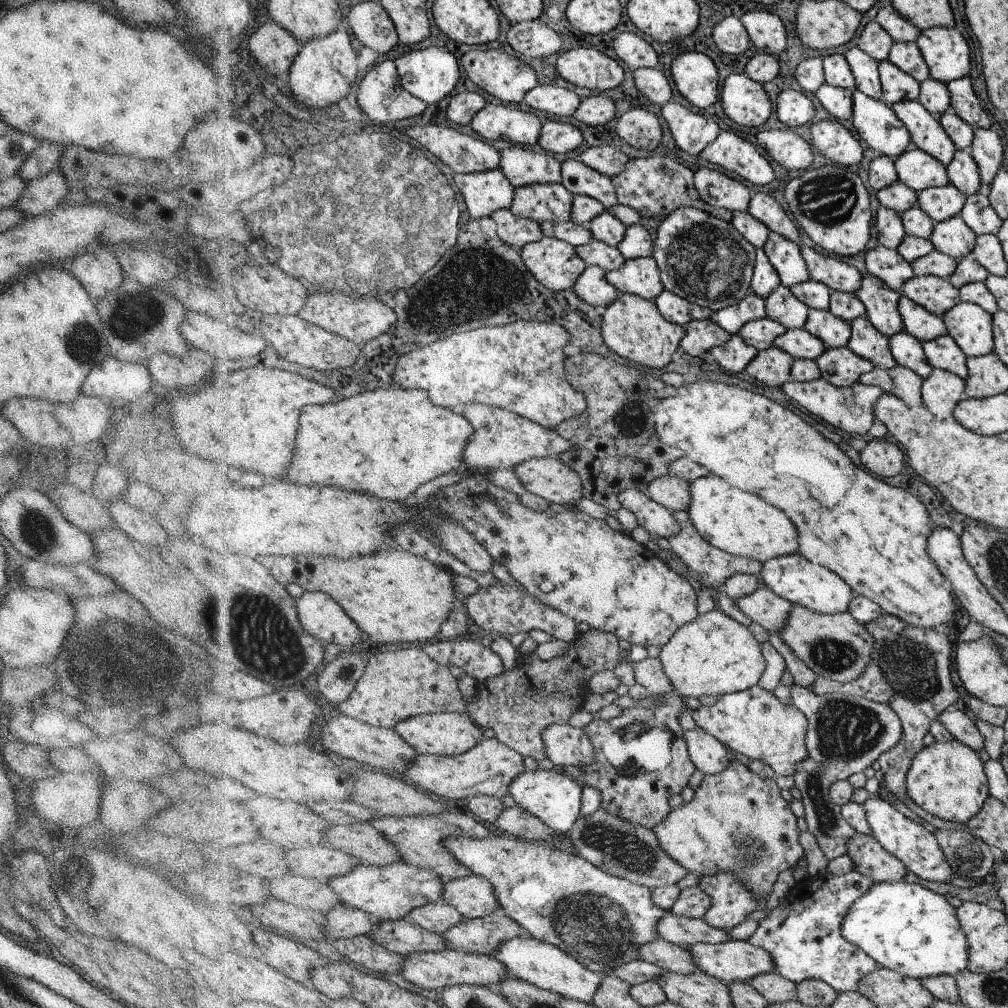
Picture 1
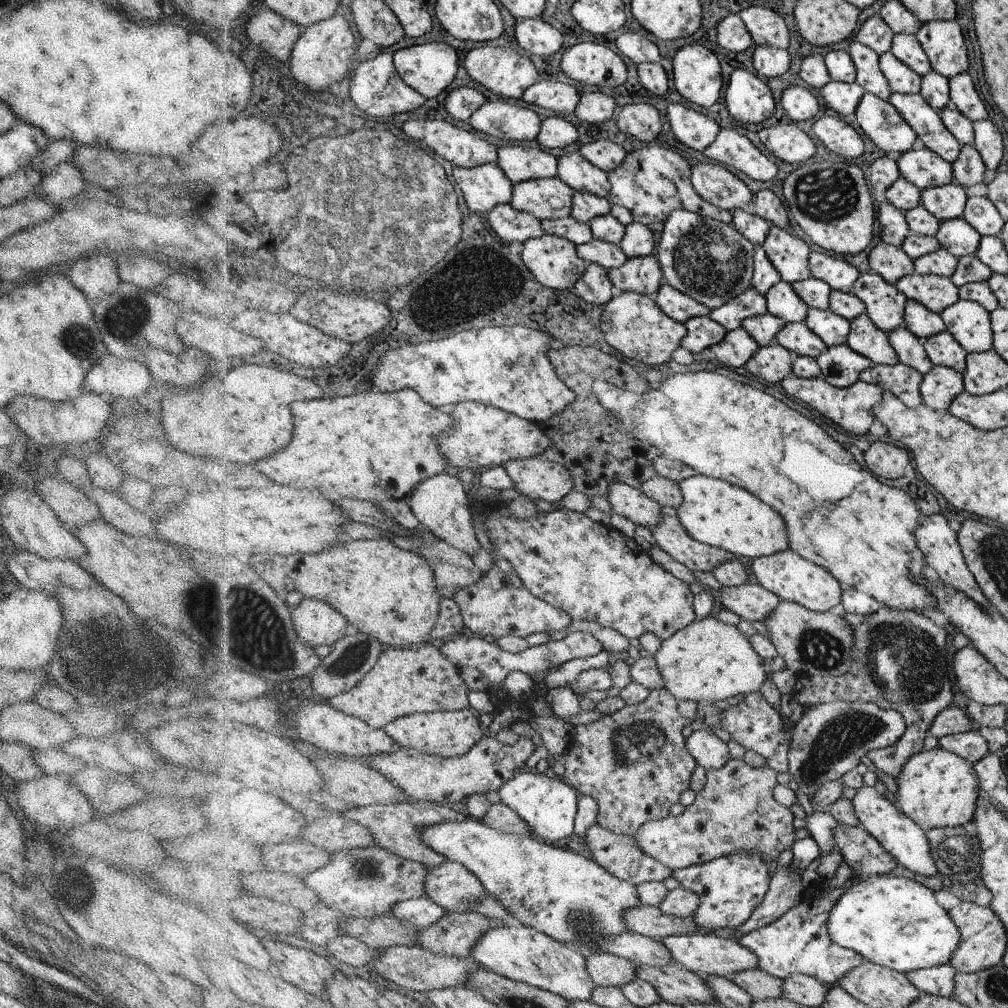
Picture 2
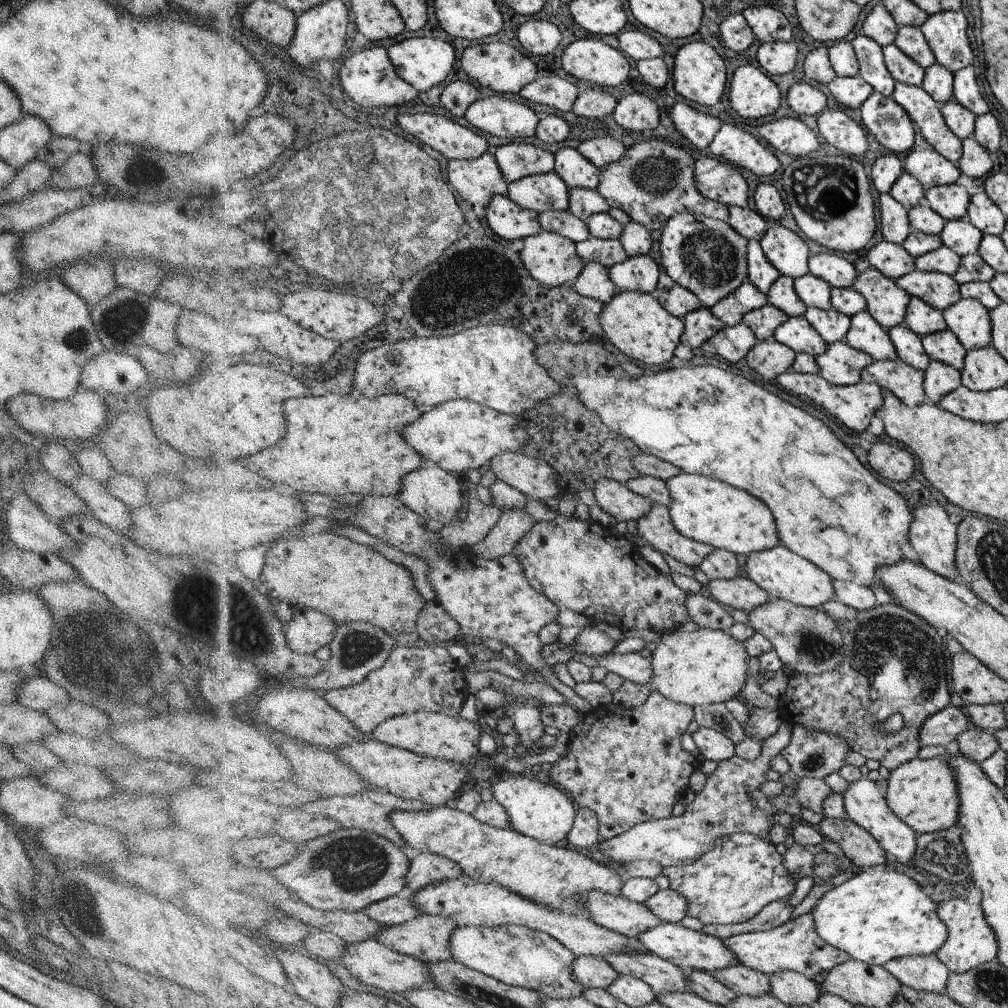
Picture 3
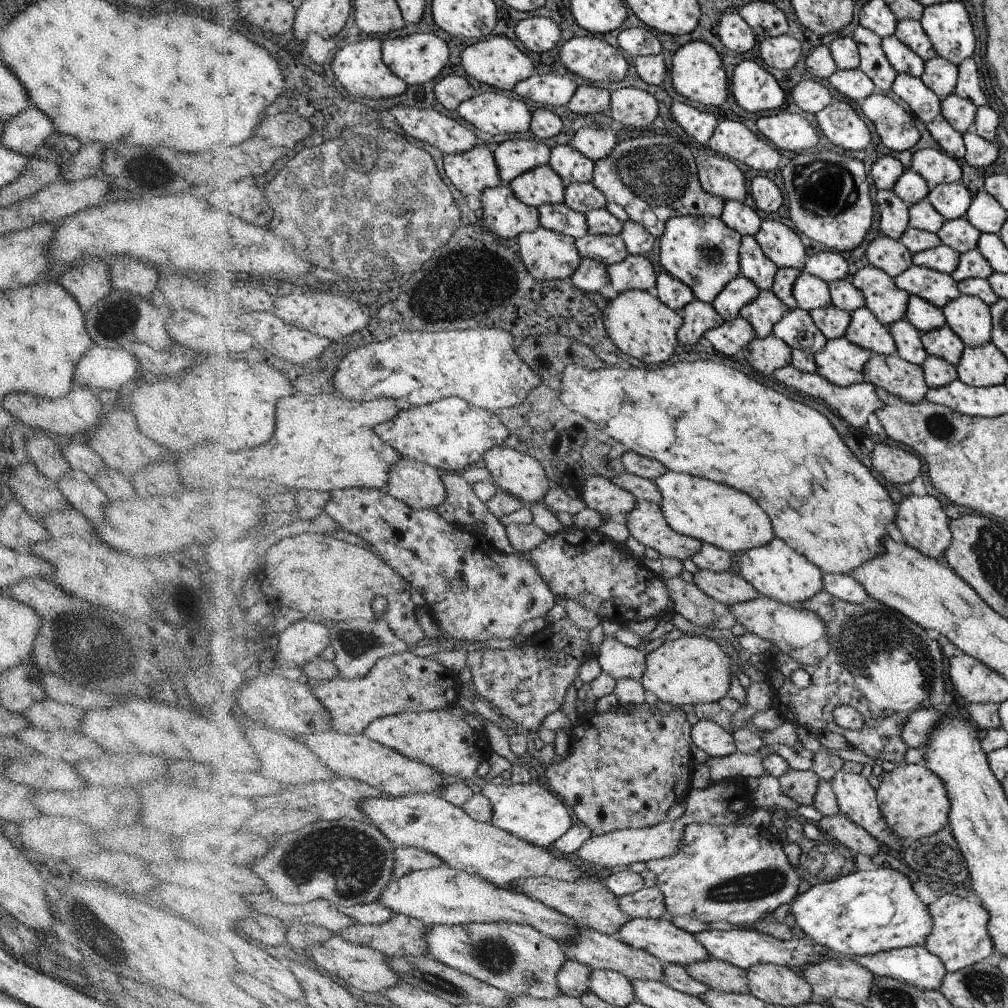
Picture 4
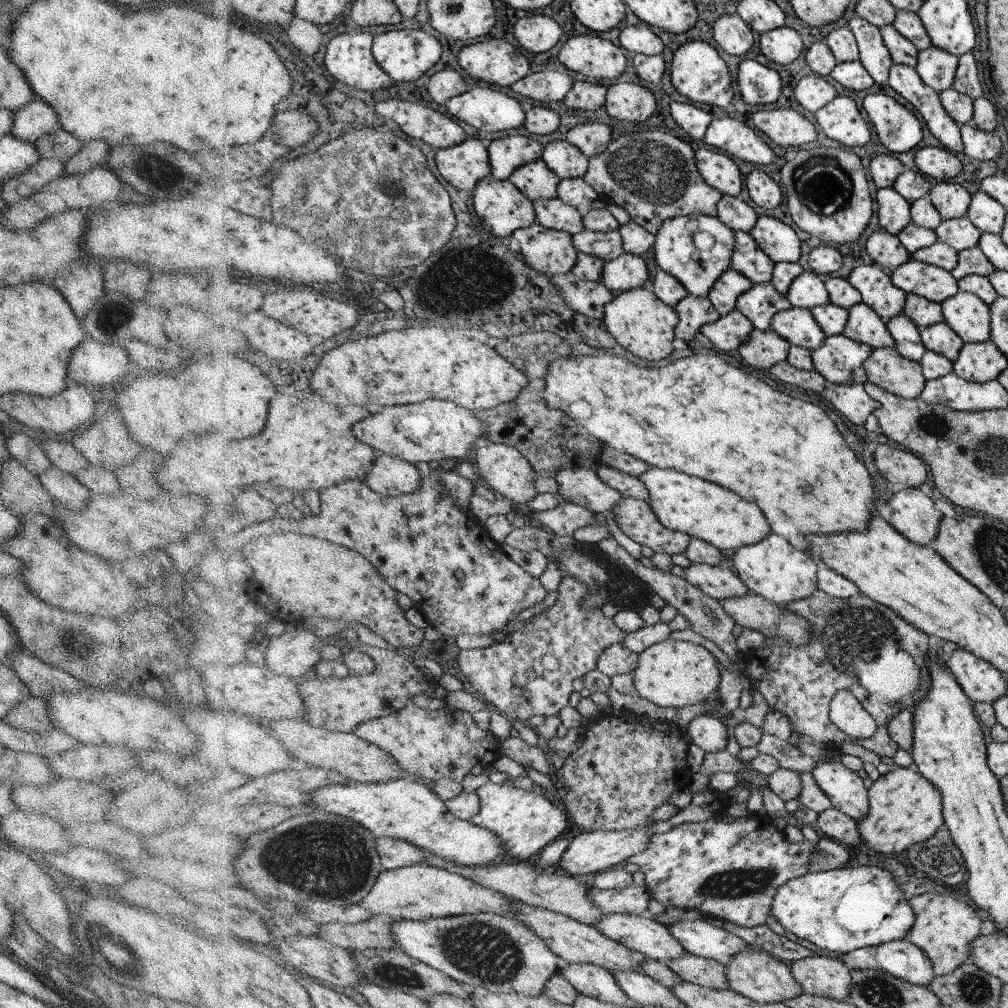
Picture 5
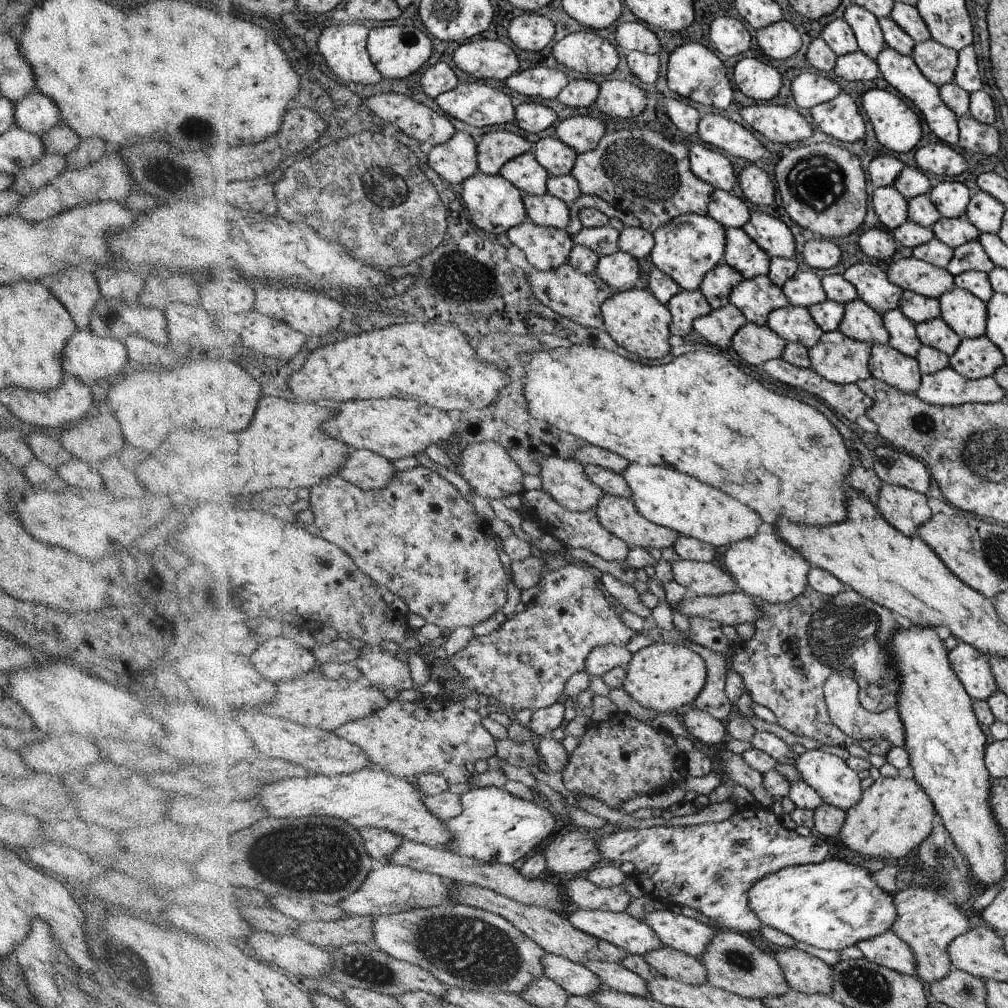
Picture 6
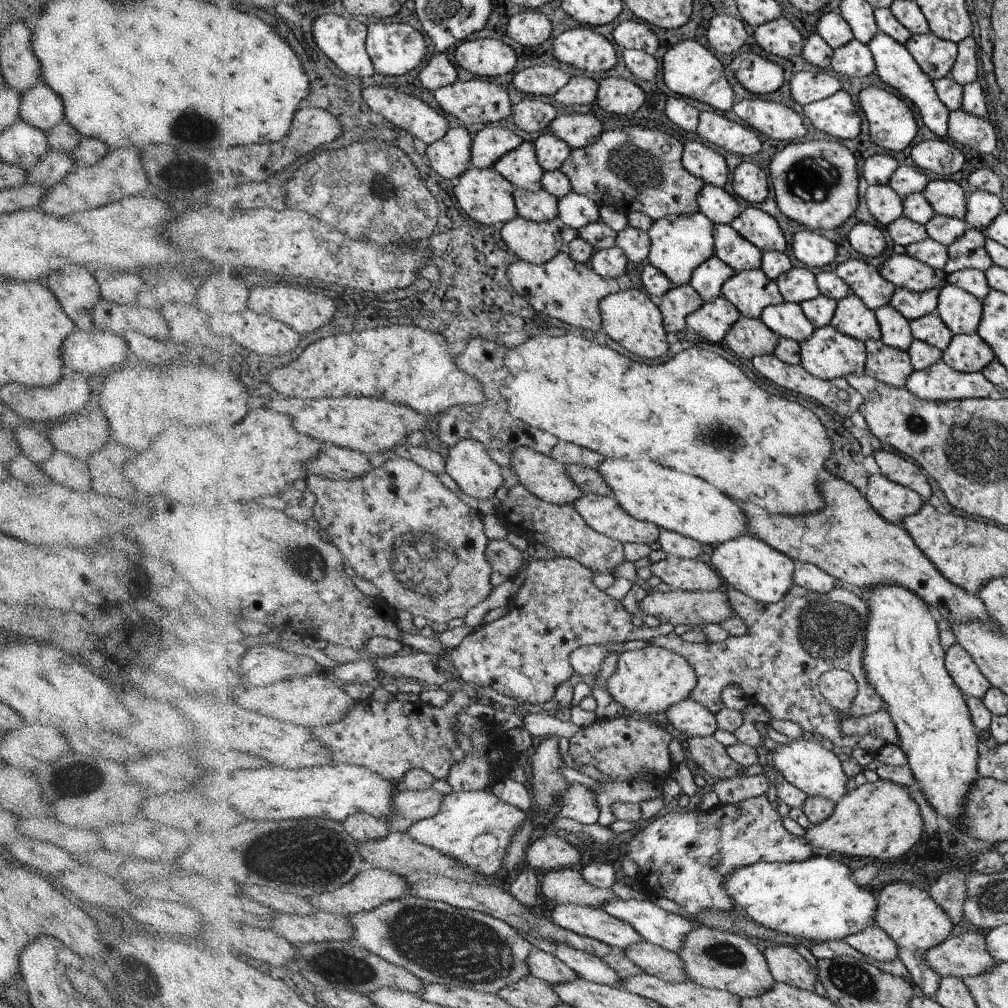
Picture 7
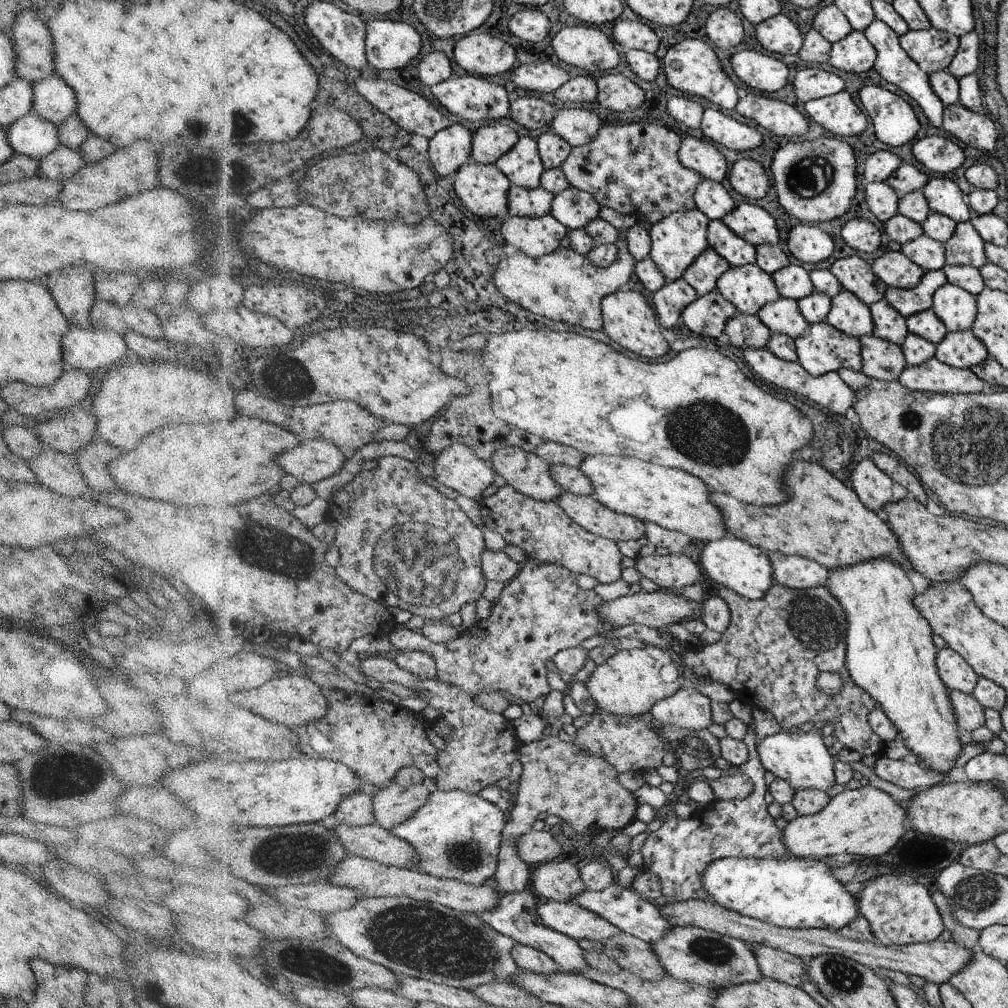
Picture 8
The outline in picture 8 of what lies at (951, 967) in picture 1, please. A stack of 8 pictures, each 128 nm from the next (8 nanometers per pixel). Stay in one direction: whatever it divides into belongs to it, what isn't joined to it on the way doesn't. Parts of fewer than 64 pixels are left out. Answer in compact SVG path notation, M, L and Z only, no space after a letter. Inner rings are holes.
M790 854L773 859L716 860L705 873L702 886L711 894L712 903L742 916L789 929L819 928L836 932L854 923L862 913L857 896L846 892L842 884L830 876L826 863Z

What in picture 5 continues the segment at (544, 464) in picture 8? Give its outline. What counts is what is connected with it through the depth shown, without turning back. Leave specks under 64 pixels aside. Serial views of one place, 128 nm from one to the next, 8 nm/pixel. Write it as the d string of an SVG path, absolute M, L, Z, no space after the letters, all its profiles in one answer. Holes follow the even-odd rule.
M564 468L556 482L568 503L582 506L596 514L614 511L623 500L623 494L608 485L598 473L587 468Z

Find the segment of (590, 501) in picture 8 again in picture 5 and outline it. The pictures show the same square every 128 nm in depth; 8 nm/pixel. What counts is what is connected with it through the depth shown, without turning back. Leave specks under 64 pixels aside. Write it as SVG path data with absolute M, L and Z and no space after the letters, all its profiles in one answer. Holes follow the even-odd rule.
M623 497L612 514L628 538L636 544L652 548L655 553L664 552L670 556L684 554L692 540L688 533L673 531L665 526L647 501Z

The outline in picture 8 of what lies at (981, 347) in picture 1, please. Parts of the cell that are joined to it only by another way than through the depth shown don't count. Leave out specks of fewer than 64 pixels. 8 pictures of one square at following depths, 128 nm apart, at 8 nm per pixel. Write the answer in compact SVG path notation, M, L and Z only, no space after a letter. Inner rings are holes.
M950 283L939 288L932 309L950 332L971 330L979 316L978 298Z

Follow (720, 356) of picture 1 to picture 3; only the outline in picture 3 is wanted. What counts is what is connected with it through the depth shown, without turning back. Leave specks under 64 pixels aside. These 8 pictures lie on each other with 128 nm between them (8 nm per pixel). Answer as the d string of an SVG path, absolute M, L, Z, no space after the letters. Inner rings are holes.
M741 321L734 327L725 327L723 331L716 334L714 338L708 340L714 351L724 360L737 363L742 358L746 358L753 347L760 342L755 333Z

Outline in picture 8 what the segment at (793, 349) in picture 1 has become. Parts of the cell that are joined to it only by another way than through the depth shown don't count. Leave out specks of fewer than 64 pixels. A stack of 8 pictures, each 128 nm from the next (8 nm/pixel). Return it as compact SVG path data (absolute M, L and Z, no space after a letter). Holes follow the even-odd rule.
M780 297L775 303L768 303L757 312L772 333L788 335L799 339L809 330L808 321L800 312L798 301Z

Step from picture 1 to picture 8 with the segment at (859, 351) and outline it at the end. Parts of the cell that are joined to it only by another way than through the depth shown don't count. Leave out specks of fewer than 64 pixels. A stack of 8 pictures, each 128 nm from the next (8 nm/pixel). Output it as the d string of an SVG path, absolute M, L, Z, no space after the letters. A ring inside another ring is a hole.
M842 290L832 300L832 308L825 322L848 336L872 335L875 331L871 307L864 304L855 293Z

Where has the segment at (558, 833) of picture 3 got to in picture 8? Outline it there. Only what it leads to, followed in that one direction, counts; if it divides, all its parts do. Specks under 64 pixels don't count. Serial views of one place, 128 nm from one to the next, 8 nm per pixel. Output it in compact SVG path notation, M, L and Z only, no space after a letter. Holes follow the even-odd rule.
M438 790L432 793L430 802L426 804L426 808L422 812L414 814L410 820L400 824L393 832L398 834L400 838L408 840L412 846L416 846L420 860L422 860L418 866L419 870L426 870L428 874L440 878L461 880L468 884L481 884L493 881L500 852L500 842L502 842L502 828L507 822L504 811L502 812L498 806L485 800L479 794L463 790L450 792Z

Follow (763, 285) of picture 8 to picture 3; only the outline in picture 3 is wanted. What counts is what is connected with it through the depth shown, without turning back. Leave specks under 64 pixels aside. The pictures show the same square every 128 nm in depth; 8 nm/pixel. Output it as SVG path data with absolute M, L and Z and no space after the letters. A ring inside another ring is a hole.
M767 302L763 308L748 312L742 321L755 333L759 341L764 341L772 338L776 328L788 321L788 317L782 310Z

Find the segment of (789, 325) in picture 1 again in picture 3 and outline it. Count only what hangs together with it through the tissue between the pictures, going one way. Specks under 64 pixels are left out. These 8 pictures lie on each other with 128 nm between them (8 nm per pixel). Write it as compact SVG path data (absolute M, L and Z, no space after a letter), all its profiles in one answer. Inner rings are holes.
M781 275L772 284L770 291L766 294L767 302L787 314L787 317L798 317L805 315L807 306L800 301L795 292L794 280L791 277Z

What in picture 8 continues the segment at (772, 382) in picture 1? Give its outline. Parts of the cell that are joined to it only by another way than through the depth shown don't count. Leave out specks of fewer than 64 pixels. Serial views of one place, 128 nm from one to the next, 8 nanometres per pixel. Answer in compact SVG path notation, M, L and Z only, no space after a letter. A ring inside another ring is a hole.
M738 313L727 323L726 335L732 346L739 350L744 348L761 349L767 346L771 329L756 315Z

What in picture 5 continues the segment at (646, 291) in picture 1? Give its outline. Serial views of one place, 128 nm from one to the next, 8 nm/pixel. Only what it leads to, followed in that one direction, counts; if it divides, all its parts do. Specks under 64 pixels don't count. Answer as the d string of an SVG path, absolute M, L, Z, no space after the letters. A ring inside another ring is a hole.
M622 253L618 258L605 264L600 281L614 294L622 294L624 291L644 286L646 278L648 270L644 260L638 255Z

